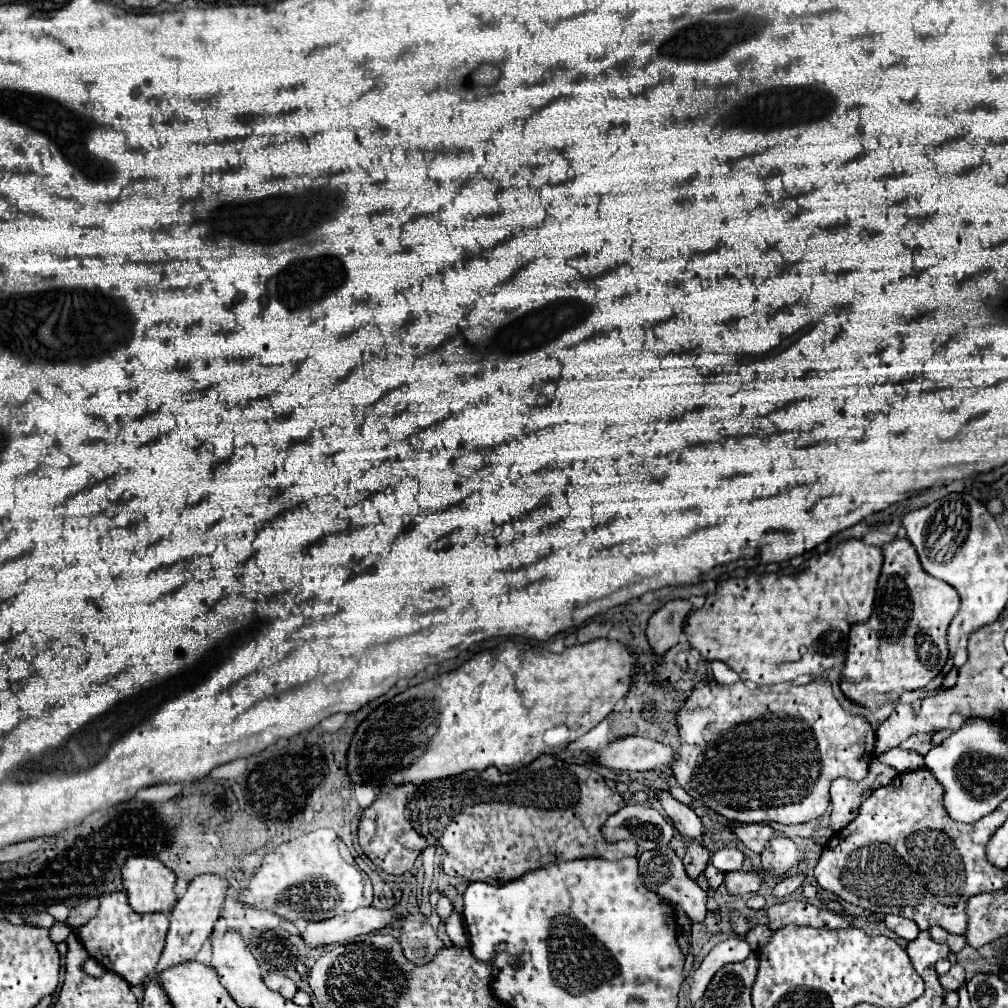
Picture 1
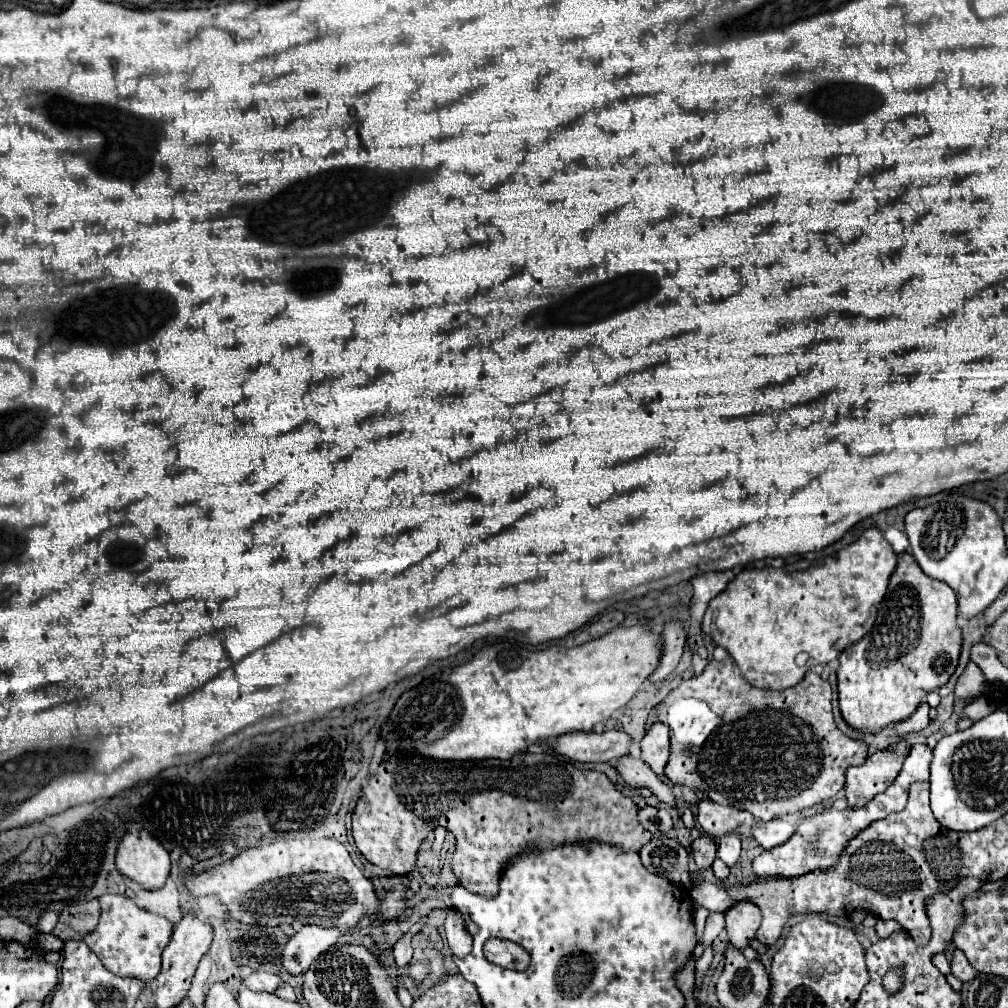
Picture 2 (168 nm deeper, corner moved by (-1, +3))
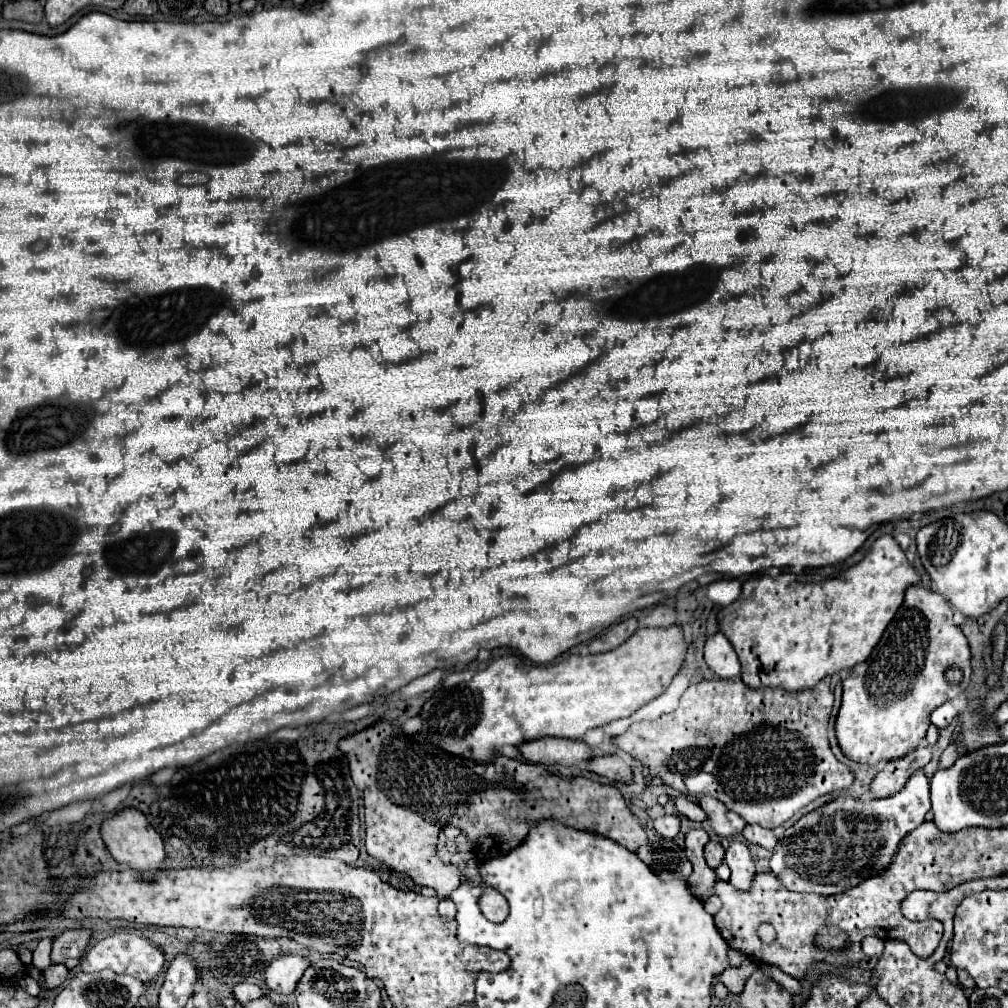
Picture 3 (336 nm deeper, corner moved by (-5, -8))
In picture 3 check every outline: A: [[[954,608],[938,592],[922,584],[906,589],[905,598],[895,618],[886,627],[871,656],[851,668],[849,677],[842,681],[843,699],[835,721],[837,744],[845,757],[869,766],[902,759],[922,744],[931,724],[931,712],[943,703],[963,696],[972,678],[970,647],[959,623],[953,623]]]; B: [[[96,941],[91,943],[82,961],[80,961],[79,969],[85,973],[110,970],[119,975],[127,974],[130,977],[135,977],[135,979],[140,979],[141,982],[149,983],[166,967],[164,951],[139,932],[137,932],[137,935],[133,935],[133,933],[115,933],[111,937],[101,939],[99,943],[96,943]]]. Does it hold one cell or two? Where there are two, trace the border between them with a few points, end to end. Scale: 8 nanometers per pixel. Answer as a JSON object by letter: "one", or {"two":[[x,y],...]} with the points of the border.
{"A":"one","B":"one"}

